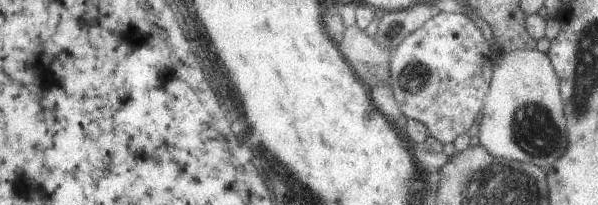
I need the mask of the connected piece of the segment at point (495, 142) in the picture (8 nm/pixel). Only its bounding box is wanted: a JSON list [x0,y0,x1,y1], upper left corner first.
[479,47,567,172]

